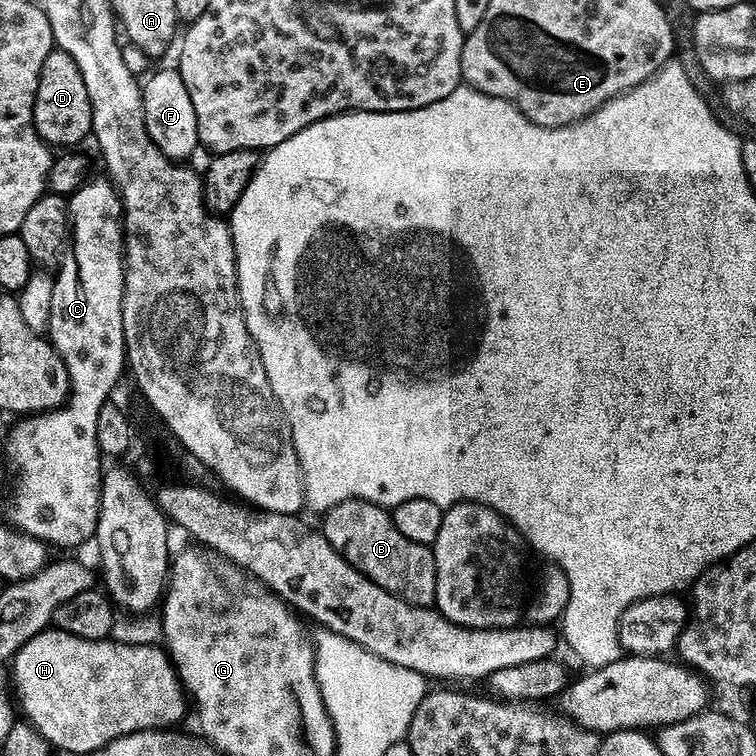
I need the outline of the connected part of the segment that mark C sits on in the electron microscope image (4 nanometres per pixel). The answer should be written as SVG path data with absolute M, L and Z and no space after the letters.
M85 182L79 189L67 197L68 201L68 226L70 229L70 247L66 253L67 263L72 263L72 268L76 271L76 276L68 272L64 280L56 278L53 282L53 301L50 307L50 318L47 339L51 340L53 348L62 358L66 370L70 374L70 386L72 391L68 393L67 400L58 408L51 408L49 412L37 412L25 415L8 432L8 441L4 444L4 452L8 455L8 464L12 467L12 472L16 477L12 480L12 501L5 506L4 512L7 523L11 527L17 528L20 532L30 534L34 538L44 541L49 546L57 544L60 548L72 548L75 544L84 544L93 539L98 526L98 514L100 513L100 477L102 475L102 453L98 446L98 410L109 403L112 391L116 388L116 383L120 380L120 375L126 372L126 353L124 351L124 331L122 330L122 298L124 297L124 226L122 223L122 209L120 207L120 194L111 183L92 184Z

